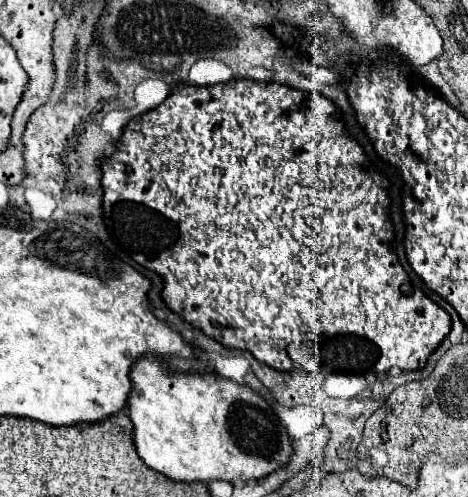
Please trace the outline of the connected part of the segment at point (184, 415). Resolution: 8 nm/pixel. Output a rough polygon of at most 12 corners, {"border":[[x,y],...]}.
{"border":[[155,357],[135,447],[173,481],[259,481],[293,445],[247,385]]}

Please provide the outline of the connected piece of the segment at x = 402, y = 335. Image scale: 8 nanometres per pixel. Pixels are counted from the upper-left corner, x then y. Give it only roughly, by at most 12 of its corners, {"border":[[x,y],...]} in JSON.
{"border":[[179,87],[103,159],[163,301],[279,371],[451,317],[335,103]]}

